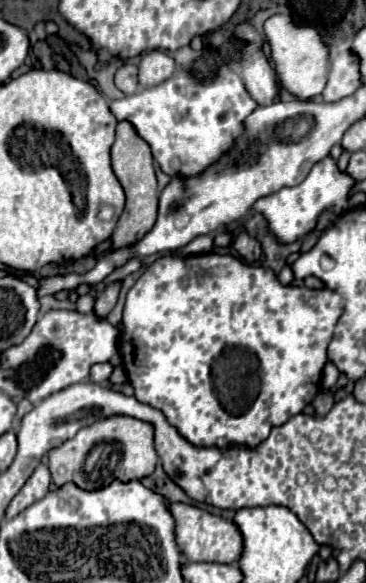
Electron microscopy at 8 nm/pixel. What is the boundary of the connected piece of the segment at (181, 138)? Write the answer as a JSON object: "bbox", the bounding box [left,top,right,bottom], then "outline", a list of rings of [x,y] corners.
{"bbox":[110,65,256,177],"outline":[[[224,65],[216,79],[198,81],[186,69],[180,69],[166,83],[126,95],[110,103],[116,119],[134,125],[138,135],[150,145],[154,159],[170,177],[190,177],[202,173],[210,163],[220,159],[242,133],[242,121],[256,109],[256,101],[246,91],[240,75]]]}

